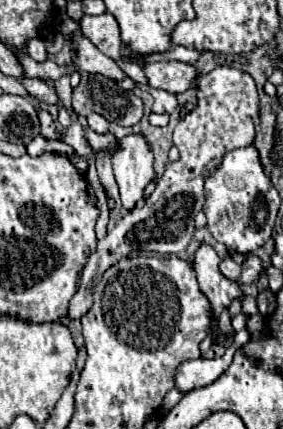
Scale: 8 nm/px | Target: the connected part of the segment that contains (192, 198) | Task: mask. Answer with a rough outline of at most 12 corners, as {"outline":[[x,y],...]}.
{"outline":[[215,67],[173,131],[169,163],[139,211],[91,253],[69,317],[133,251],[181,253],[227,149],[255,139],[249,73]]}

